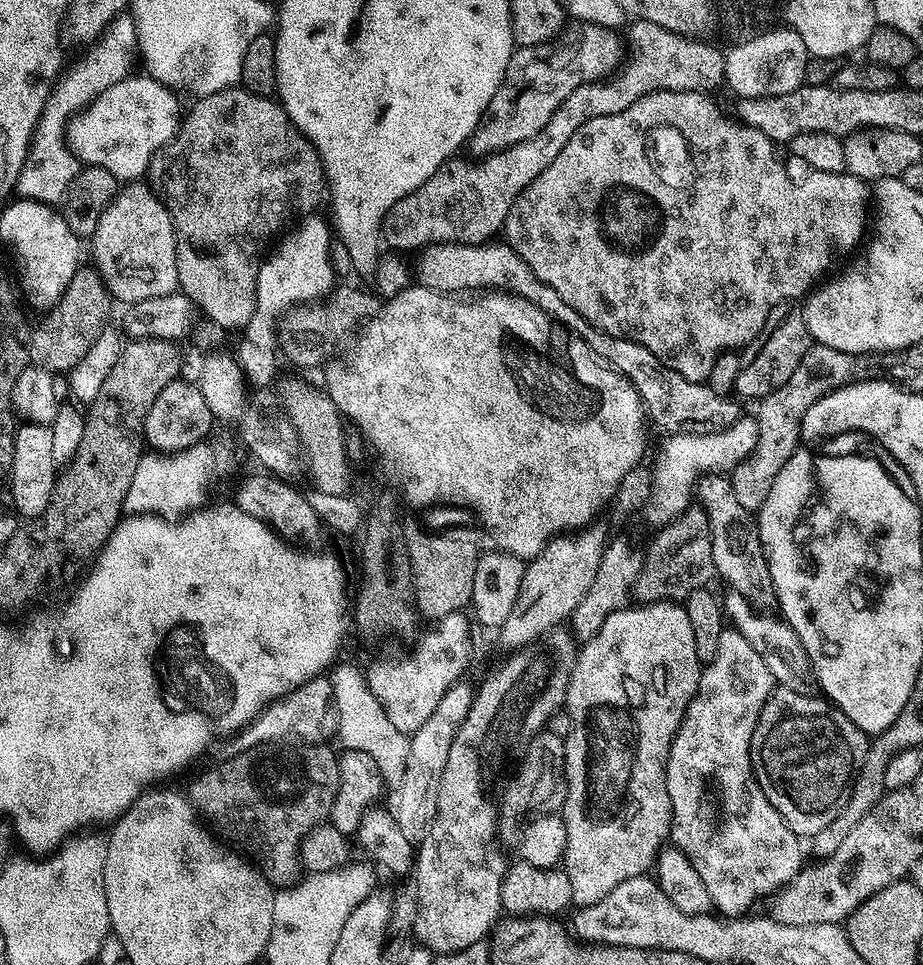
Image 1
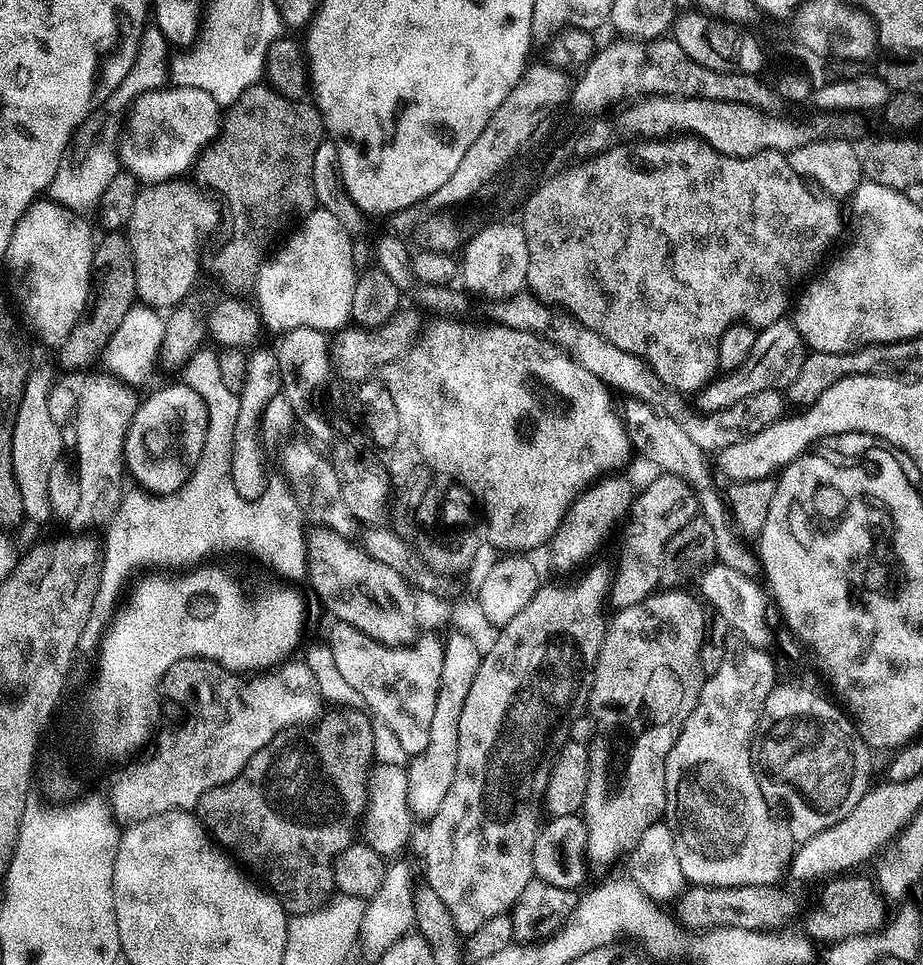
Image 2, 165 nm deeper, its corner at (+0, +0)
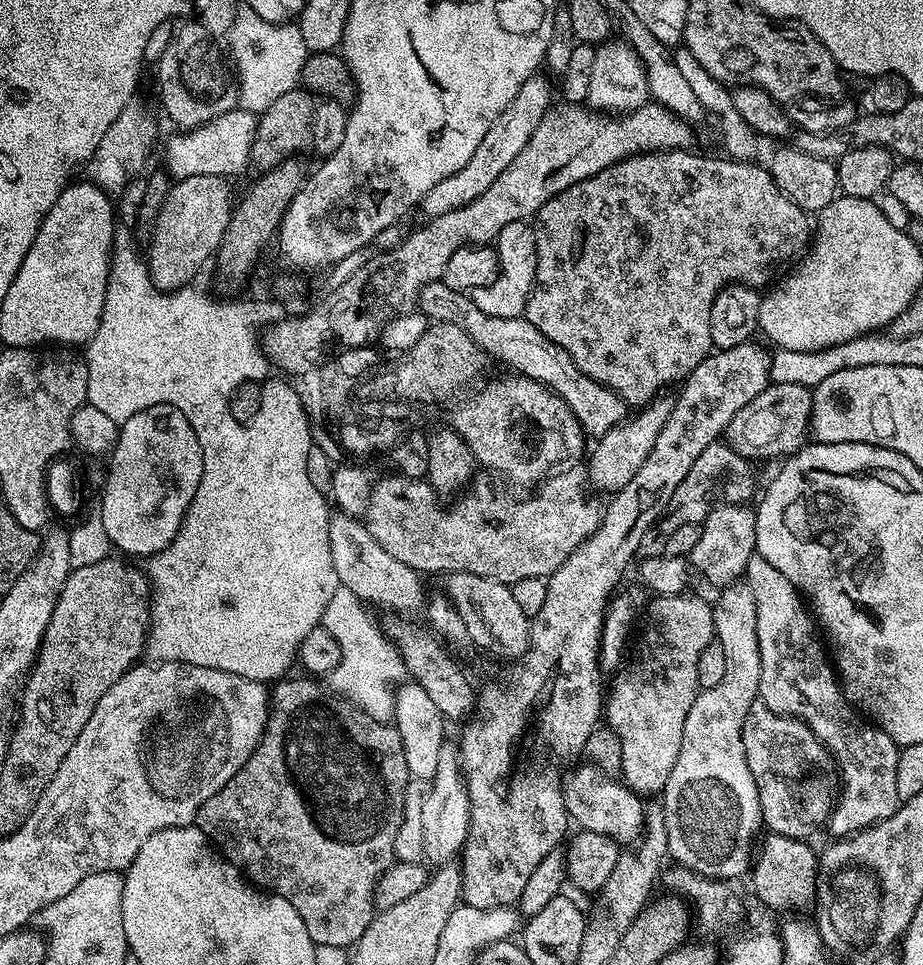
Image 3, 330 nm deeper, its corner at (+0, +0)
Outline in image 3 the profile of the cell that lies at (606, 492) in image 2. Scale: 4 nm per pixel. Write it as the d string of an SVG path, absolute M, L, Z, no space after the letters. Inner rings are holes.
M668 395L657 396L649 404L633 411L627 419L598 437L595 441L596 449L593 450L592 457L590 457L590 452L587 457L588 464L586 463L591 487L601 488L602 491L608 492L607 494L615 494L622 490L622 486L626 486L626 482L630 482L630 478L634 478L634 474L638 474L642 462L646 462L646 458L650 458L650 450L654 450L654 442L658 438L662 426L666 426L666 418L670 418L676 405L676 396Z

